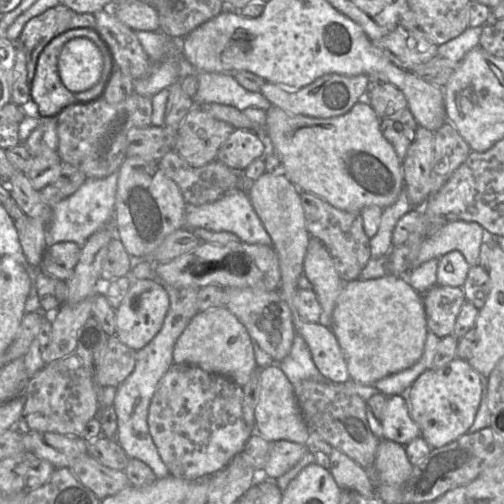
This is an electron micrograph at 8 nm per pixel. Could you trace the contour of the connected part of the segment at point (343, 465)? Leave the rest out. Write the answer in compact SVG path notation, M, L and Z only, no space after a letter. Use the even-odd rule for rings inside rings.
M332 448L329 458L329 471L341 491L354 491L366 498L376 497L375 487L363 467L336 448Z

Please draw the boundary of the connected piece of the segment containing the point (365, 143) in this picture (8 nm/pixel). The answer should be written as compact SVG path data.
M367 99L357 102L346 114L331 118L289 114L271 105L266 110L265 135L258 136L265 146L265 155L276 153L283 174L300 191L317 195L335 208L347 212L361 212L372 205L385 209L396 202L404 188L404 177L403 161L382 135L380 120Z

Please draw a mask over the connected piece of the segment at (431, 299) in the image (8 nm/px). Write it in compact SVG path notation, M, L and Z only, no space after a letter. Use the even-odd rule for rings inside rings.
M435 285L423 294L422 299L428 331L440 339L451 335L466 301L462 287Z

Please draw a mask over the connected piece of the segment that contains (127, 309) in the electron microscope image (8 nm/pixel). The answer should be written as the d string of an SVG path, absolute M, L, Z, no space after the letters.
M132 279L132 284L116 312L116 336L138 351L144 348L161 330L170 306L166 289L158 280Z

